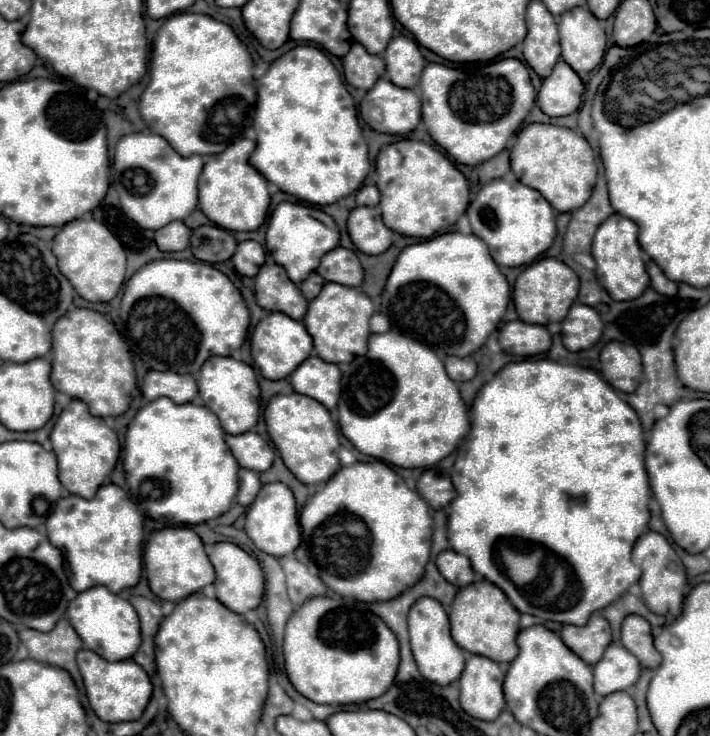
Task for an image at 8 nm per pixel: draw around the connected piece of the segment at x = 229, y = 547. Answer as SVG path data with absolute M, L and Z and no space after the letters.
M222 541L212 547L210 561L216 569L214 585L216 585L216 597L220 603L224 603L228 609L232 609L234 613L240 613L240 615L244 615L246 611L252 611L260 605L260 599L264 595L264 577L262 577L262 569L260 569L258 561L254 557L250 557L238 545L234 545L230 541Z

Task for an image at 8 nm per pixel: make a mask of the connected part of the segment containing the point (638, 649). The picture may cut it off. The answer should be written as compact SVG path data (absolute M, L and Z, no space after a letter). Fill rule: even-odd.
M628 615L622 623L622 645L638 657L646 669L656 669L662 663L662 655L654 649L650 623L640 615Z

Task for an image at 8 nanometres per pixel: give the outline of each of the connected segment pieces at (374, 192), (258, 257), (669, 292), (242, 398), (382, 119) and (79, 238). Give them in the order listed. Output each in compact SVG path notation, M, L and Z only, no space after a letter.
M364 185L364 187L360 187L356 191L356 205L374 207L374 205L378 205L378 201L380 201L380 193L378 193L378 189L374 185Z
M244 241L244 243L238 243L238 249L232 257L232 263L240 275L254 277L256 271L262 267L264 259L266 259L266 253L260 243Z
M654 261L646 263L646 271L650 275L650 285L654 291L658 291L660 295L666 295L666 297L674 297L678 293L678 285L674 281L670 281Z
M232 357L208 359L208 363L204 363L204 367L200 369L198 389L204 405L218 415L220 425L226 433L240 435L256 425L258 411L260 411L260 389L256 383L254 369L248 363L236 361Z
M380 79L360 103L362 119L380 133L406 135L420 121L420 99L412 89L402 89Z
M76 219L66 223L52 241L58 267L86 301L112 301L126 277L126 253L114 233L94 219Z

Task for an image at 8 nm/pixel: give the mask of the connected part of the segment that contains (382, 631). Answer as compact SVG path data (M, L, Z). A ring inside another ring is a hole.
M312 597L290 617L284 633L288 679L314 703L350 705L376 699L394 683L400 653L396 635L368 605L342 597Z

